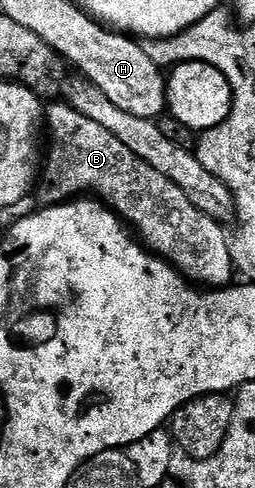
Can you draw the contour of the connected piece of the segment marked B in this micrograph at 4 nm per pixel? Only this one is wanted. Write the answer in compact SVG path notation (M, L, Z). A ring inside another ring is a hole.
M67 102L50 104L53 105L50 108L48 105L43 112L47 128L49 124L49 157L46 160L44 157L39 183L35 188L35 196L37 192L42 205L64 204L66 200L75 200L82 194L88 194L116 212L148 251L173 265L186 280L209 290L234 283L235 265L229 249L231 240L228 235L225 237L225 232L221 229L224 227L218 221L195 207L191 198L187 198L187 194L183 194L183 190L179 190L179 186L175 186L171 178L159 174L155 166L147 166L143 158L131 154L131 150L127 150L127 146L123 146L123 142L119 142L119 138L115 138L111 130L103 130L99 122L91 122L91 118L79 114L79 110L75 110Z

